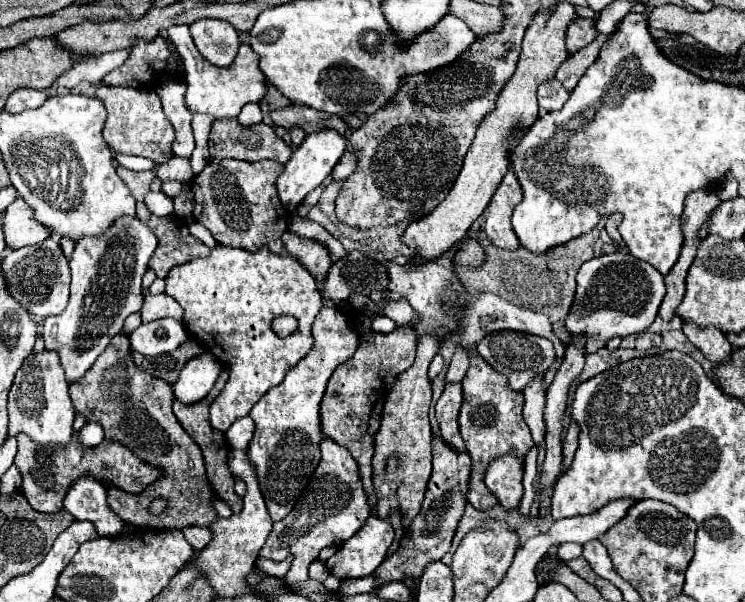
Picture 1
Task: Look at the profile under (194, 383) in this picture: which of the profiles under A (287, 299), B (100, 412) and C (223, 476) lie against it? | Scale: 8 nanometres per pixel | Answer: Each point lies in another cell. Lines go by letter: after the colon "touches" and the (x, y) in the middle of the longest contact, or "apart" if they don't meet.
A: touches (214, 355)
B: touches (173, 391)
C: touches (205, 396)

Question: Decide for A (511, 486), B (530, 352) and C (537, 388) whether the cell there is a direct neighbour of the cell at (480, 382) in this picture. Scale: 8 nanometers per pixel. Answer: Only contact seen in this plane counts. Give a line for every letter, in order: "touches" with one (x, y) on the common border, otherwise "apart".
A: touches (489, 466)
B: touches (498, 371)
C: touches (525, 420)

